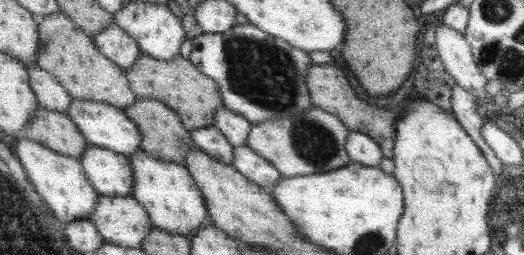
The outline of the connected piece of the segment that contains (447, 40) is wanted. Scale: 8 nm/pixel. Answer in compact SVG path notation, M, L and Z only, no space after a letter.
M444 24L436 26L436 45L449 74L457 85L476 94L478 106L488 116L501 114L493 106L492 96L485 91L488 78L478 67L472 46L464 33Z

